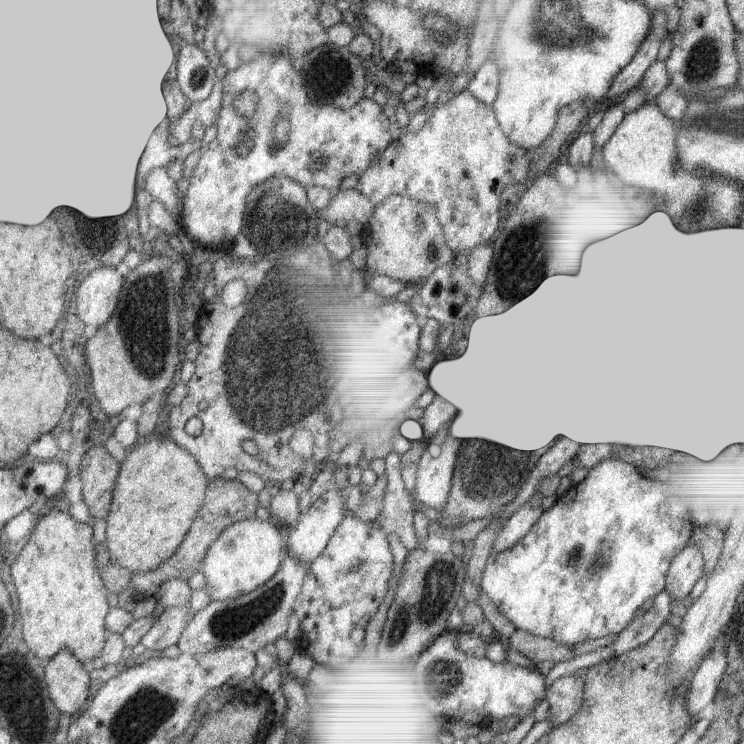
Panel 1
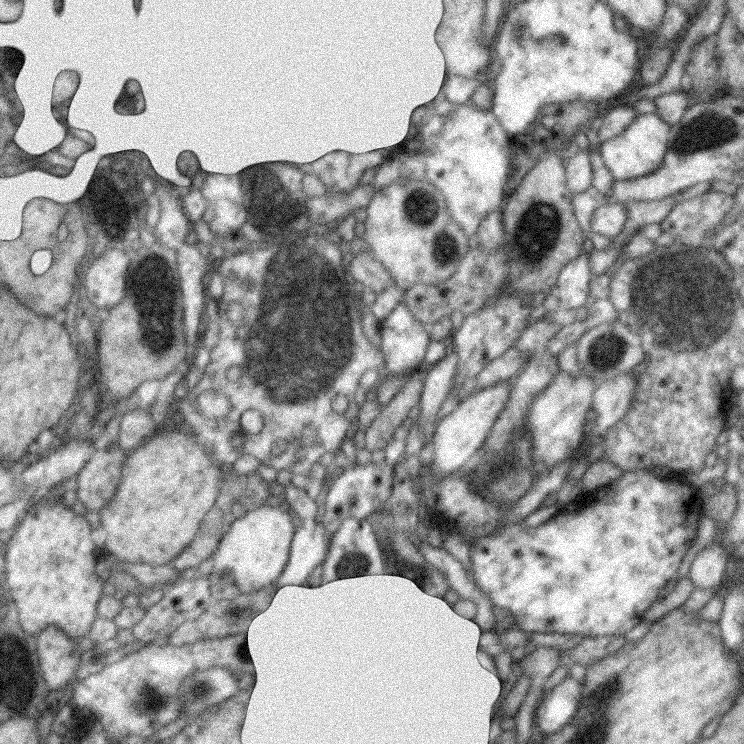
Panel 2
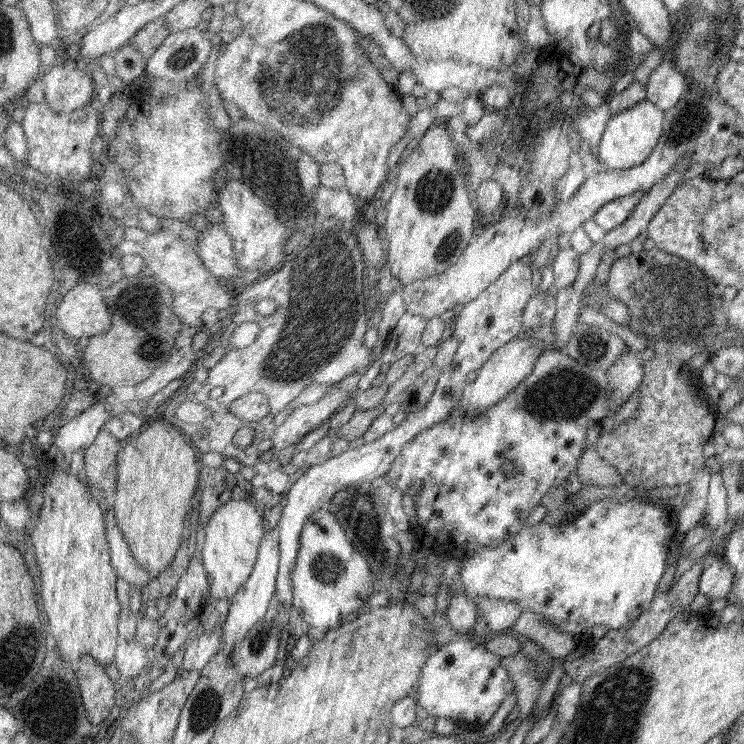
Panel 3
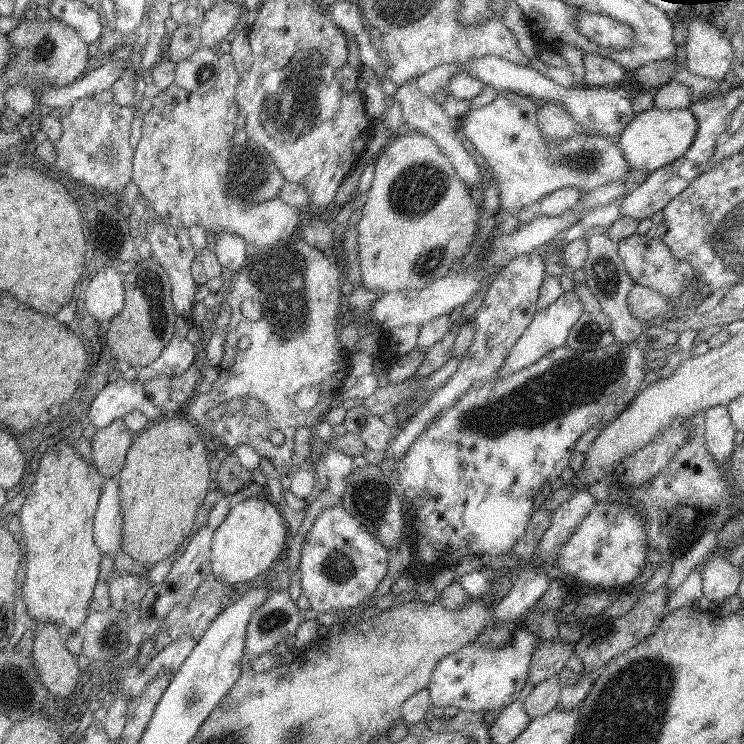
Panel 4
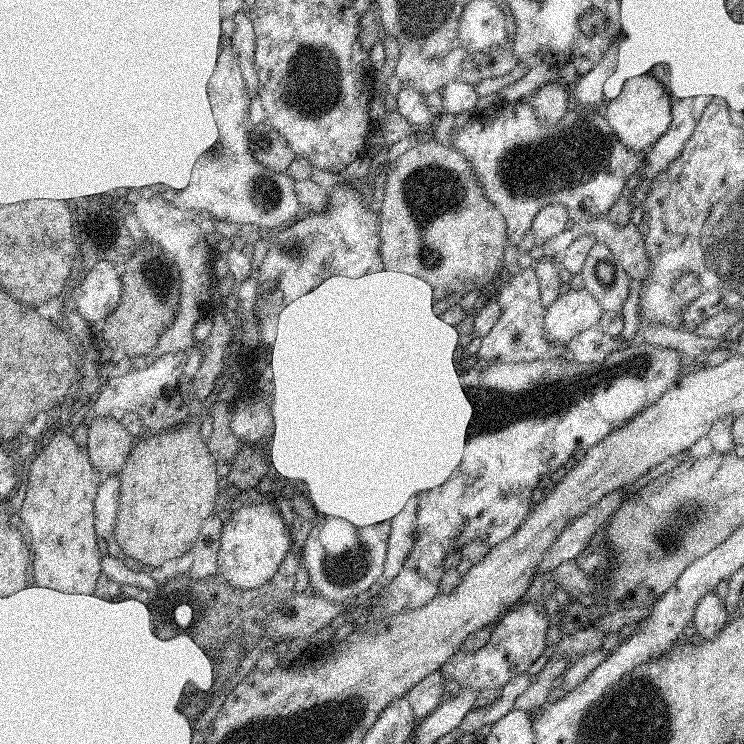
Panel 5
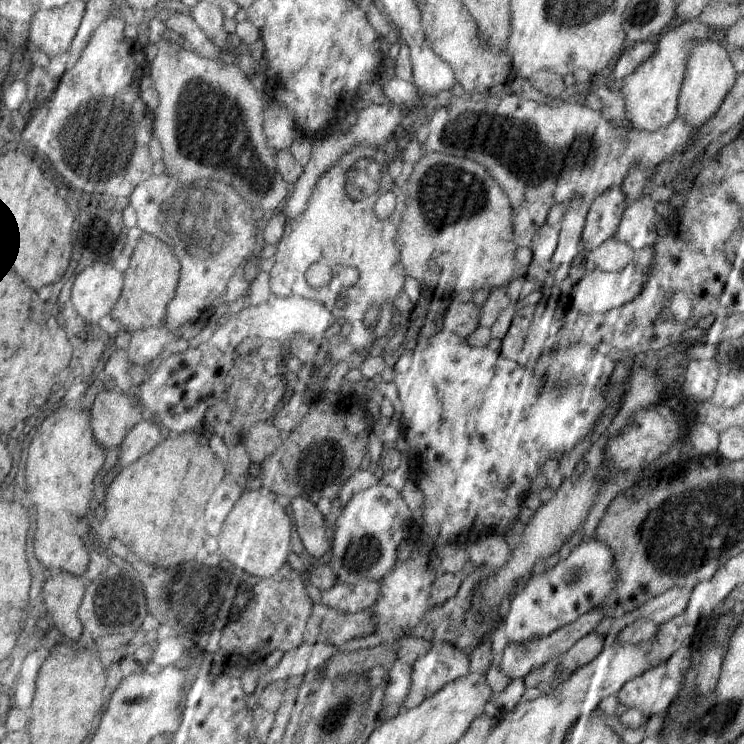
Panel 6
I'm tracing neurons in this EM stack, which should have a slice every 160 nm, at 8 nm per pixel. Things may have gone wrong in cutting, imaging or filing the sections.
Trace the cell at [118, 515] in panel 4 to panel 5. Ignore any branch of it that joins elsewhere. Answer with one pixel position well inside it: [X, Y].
[107, 498]

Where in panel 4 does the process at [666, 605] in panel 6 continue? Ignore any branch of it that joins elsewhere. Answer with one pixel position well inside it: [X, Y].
[551, 656]

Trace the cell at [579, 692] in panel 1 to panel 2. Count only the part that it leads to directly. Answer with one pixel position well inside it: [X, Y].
[558, 704]

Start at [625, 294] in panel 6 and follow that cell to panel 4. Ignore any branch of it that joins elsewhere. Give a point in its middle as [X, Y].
[550, 329]

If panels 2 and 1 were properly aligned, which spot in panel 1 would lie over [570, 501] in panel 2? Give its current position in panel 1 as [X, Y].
[563, 498]

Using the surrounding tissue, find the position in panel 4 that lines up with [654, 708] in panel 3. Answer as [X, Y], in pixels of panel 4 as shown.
[661, 700]

